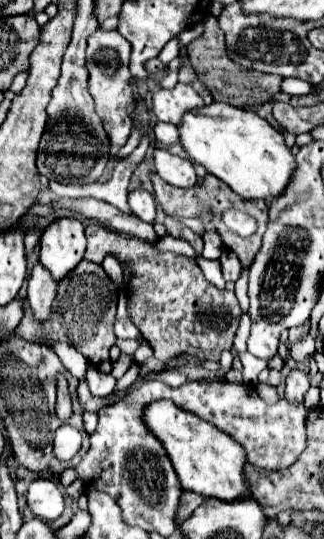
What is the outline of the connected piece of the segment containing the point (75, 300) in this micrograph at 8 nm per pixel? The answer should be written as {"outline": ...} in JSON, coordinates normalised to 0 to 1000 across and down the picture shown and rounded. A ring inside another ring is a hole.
{"outline":[[[253,484],[191,525],[179,525],[179,547],[167,558],[167,577],[154,596],[142,599],[105,599],[99,577],[86,562],[74,558],[74,592],[49,607],[49,622],[74,625],[86,633],[130,633],[130,629],[167,629],[167,633],[210,633],[222,636],[259,662],[309,677],[333,666],[340,644],[358,636],[352,622],[352,596],[358,596],[358,558],[364,558],[364,529],[327,510],[315,492],[284,484]]]}

